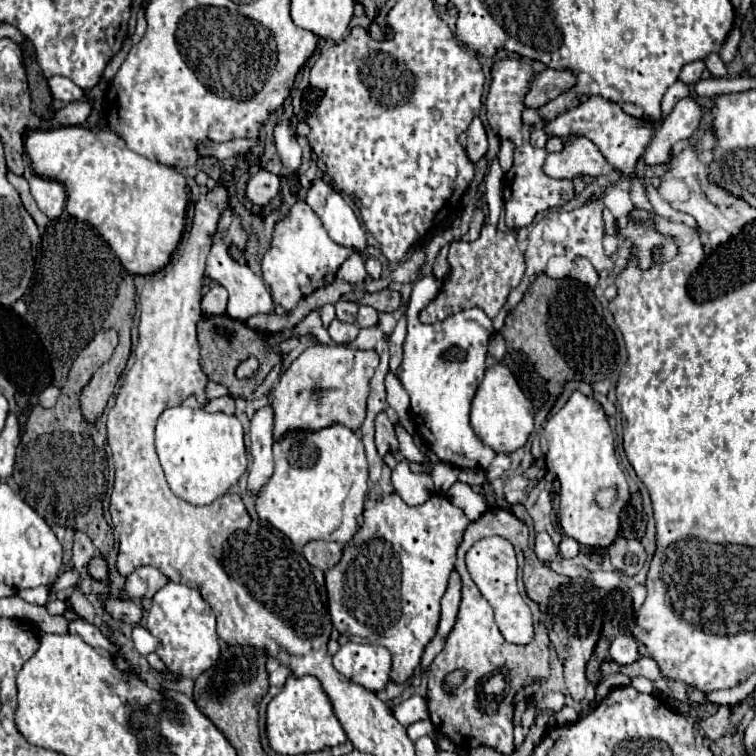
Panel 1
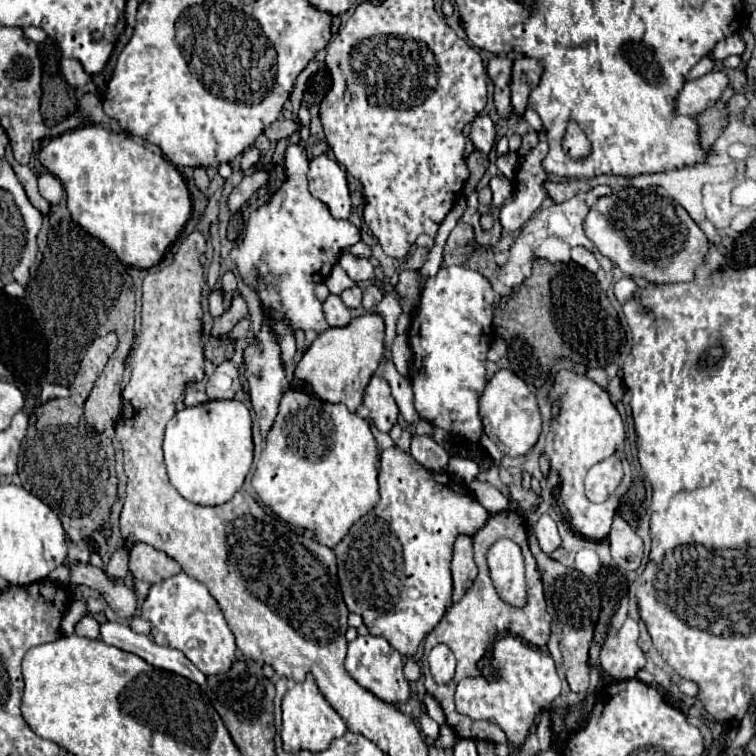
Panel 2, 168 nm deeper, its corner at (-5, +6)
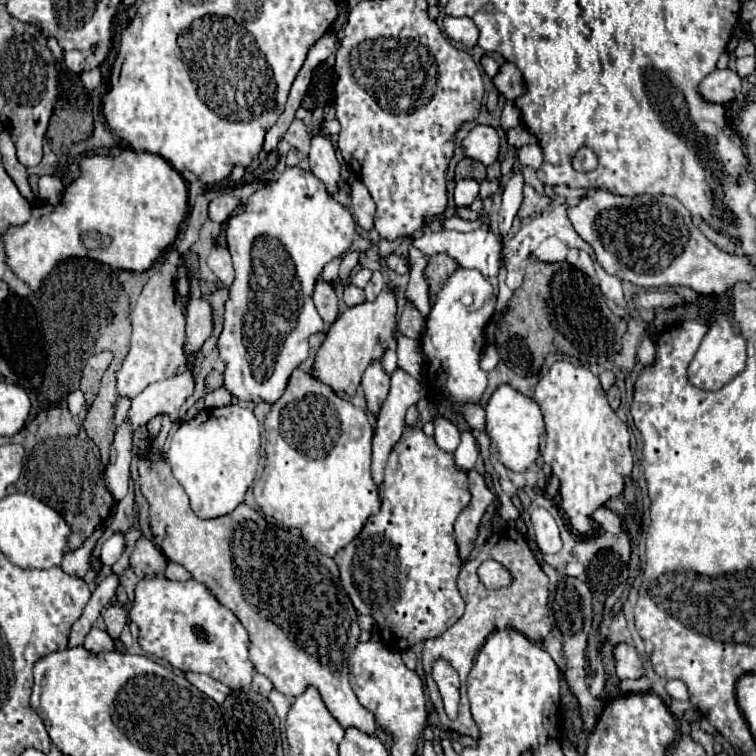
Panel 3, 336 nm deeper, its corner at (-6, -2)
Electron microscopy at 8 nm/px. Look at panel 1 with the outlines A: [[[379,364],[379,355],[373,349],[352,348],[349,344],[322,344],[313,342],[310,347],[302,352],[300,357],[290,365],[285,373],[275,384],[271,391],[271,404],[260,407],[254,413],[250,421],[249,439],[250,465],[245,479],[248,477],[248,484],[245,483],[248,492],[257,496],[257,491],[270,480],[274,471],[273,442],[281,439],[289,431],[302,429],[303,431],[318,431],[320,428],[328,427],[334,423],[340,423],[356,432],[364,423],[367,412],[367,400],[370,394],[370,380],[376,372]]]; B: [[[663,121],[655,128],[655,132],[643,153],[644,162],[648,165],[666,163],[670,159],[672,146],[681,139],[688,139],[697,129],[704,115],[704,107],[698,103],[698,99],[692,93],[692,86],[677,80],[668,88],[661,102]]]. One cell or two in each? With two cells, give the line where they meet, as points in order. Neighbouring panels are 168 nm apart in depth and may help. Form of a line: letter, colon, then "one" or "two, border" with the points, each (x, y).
A: two, border (271, 404), (273, 410), (272, 434), (275, 439)
B: two, border (693, 94), (684, 96), (663, 118)

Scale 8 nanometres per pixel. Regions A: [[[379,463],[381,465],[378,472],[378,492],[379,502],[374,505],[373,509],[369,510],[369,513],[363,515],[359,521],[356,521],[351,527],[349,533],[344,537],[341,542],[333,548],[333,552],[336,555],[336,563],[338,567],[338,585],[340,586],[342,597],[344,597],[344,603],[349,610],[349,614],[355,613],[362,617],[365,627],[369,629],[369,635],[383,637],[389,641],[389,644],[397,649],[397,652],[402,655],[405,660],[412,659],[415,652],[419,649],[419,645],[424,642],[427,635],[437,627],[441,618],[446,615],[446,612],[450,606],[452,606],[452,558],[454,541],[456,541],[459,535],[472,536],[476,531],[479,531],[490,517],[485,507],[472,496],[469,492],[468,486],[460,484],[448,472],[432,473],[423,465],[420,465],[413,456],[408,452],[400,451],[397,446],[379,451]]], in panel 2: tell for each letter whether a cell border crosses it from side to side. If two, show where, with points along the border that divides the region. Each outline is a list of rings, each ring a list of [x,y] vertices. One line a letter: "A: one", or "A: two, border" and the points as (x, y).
A: one

